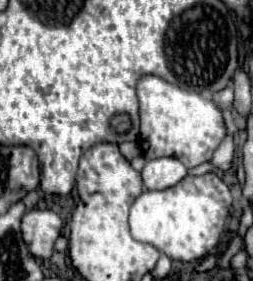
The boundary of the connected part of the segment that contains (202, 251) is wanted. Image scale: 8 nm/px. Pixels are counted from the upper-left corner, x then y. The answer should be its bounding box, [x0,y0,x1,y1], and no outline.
[130,173,232,261]

